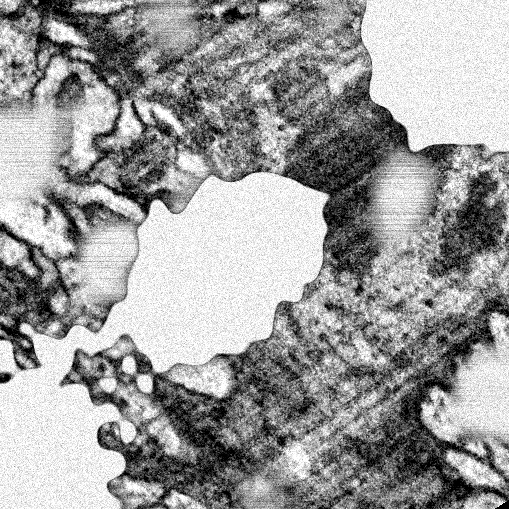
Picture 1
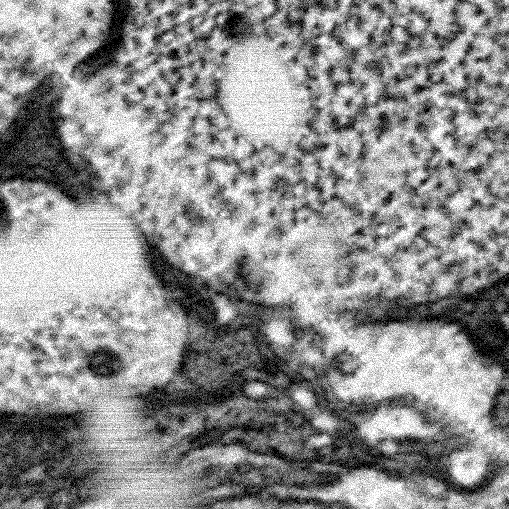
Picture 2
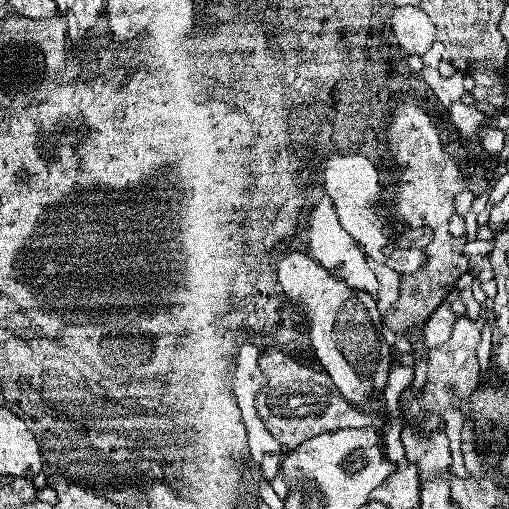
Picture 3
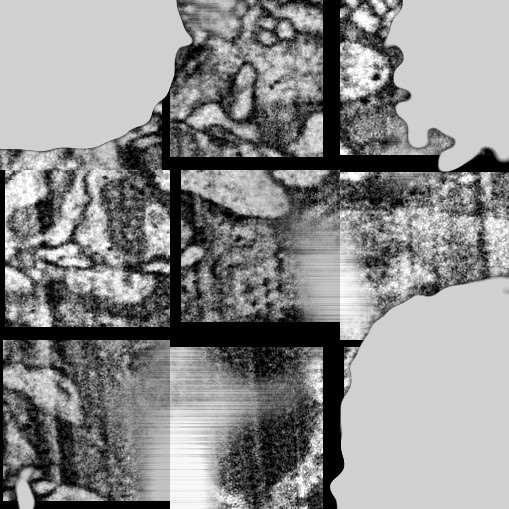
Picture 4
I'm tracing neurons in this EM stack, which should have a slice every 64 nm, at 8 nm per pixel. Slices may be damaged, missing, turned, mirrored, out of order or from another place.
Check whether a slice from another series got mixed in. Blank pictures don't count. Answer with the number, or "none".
2

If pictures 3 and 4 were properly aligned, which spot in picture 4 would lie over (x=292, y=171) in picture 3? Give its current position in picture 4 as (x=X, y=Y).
(x=345, y=207)

